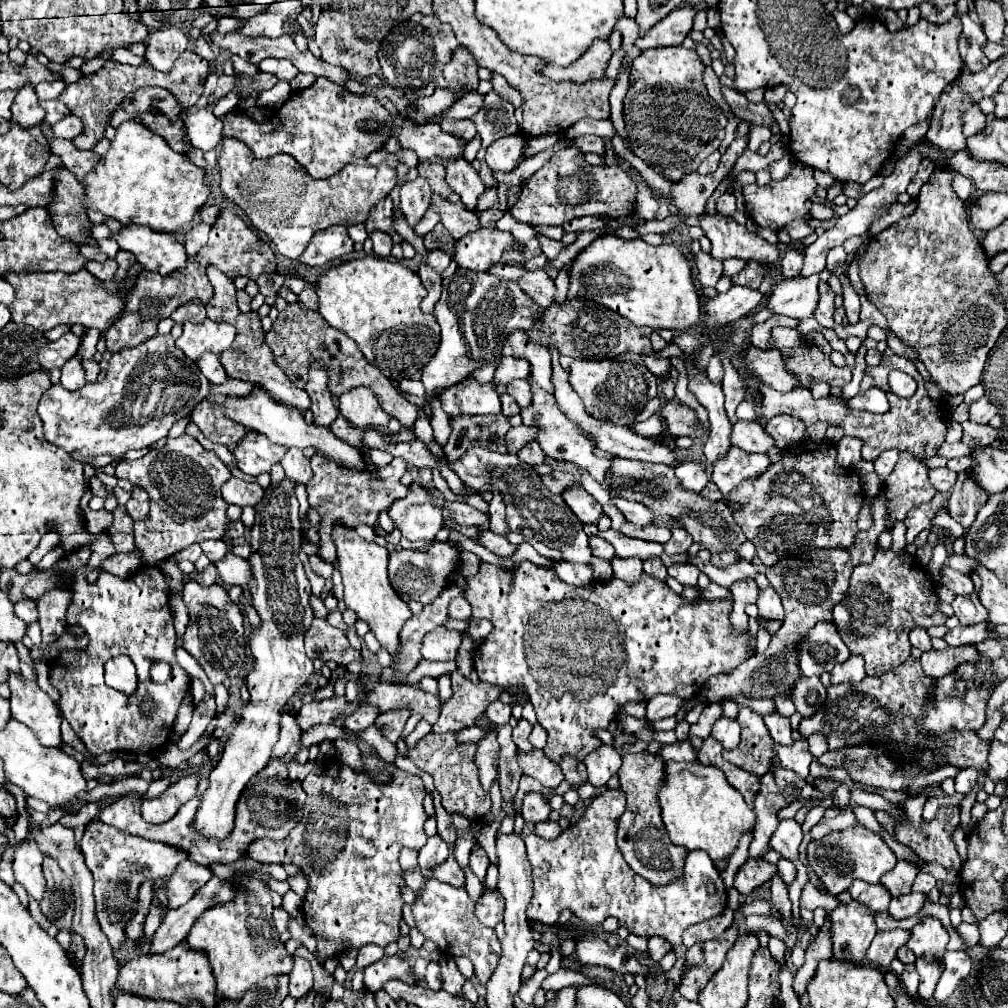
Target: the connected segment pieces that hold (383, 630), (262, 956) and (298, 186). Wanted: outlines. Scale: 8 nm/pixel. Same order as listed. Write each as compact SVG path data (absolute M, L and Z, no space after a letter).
M336 524L334 544L338 548L338 568L344 580L346 606L370 626L380 646L386 648L392 658L396 658L400 648L400 632L404 622L412 618L412 610L388 582L388 550L378 546L376 542L366 542L356 534L356 530L344 528L342 524Z
M240 874L234 878L238 894L232 902L218 904L204 912L192 926L186 942L192 950L206 952L212 974L216 978L216 1000L240 1000L262 978L290 974L292 956L288 956L284 942L272 920L272 900L266 882L260 876Z
M232 136L222 140L222 152L218 158L218 170L222 176L222 192L238 208L242 208L252 226L264 232L282 256L300 258L310 238L332 224L354 226L366 222L370 208L390 194L396 186L396 168L388 164L370 166L366 160L348 164L342 172L330 180L314 180L292 160L292 156L276 154L266 160L258 160L252 150Z

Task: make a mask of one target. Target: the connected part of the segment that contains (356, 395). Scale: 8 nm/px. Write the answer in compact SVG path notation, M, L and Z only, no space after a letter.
M354 388L340 396L338 410L346 420L356 428L384 428L390 422L390 416L380 408L374 392L370 388Z

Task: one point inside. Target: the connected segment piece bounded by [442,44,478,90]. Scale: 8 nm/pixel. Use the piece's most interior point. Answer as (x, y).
(462, 67)

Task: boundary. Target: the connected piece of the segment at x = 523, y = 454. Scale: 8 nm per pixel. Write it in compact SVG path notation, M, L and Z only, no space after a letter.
M538 442L528 444L528 448L522 448L522 450L518 452L518 456L520 456L526 464L532 464L532 466L538 466L538 464L544 464L544 462L546 462L546 454L544 454L544 450L538 446Z

